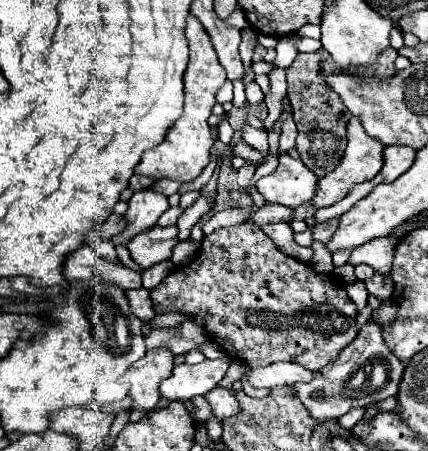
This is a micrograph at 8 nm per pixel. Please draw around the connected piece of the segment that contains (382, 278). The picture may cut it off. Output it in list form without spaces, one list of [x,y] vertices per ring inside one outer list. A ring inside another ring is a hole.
[[[377,271],[371,279],[365,281],[365,287],[371,295],[375,295],[379,299],[391,299],[391,295],[393,295],[393,279],[389,275],[381,275]]]

